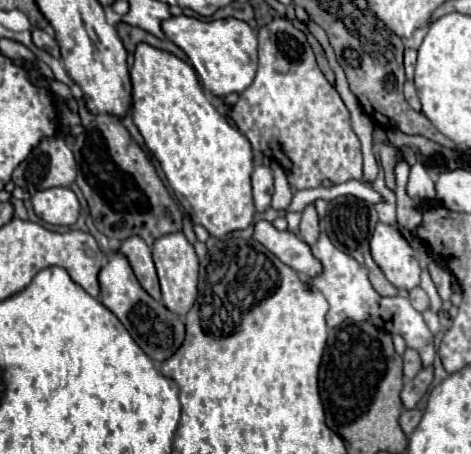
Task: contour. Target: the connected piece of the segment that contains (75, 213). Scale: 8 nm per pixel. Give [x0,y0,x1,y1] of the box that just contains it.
[32,186,80,226]

